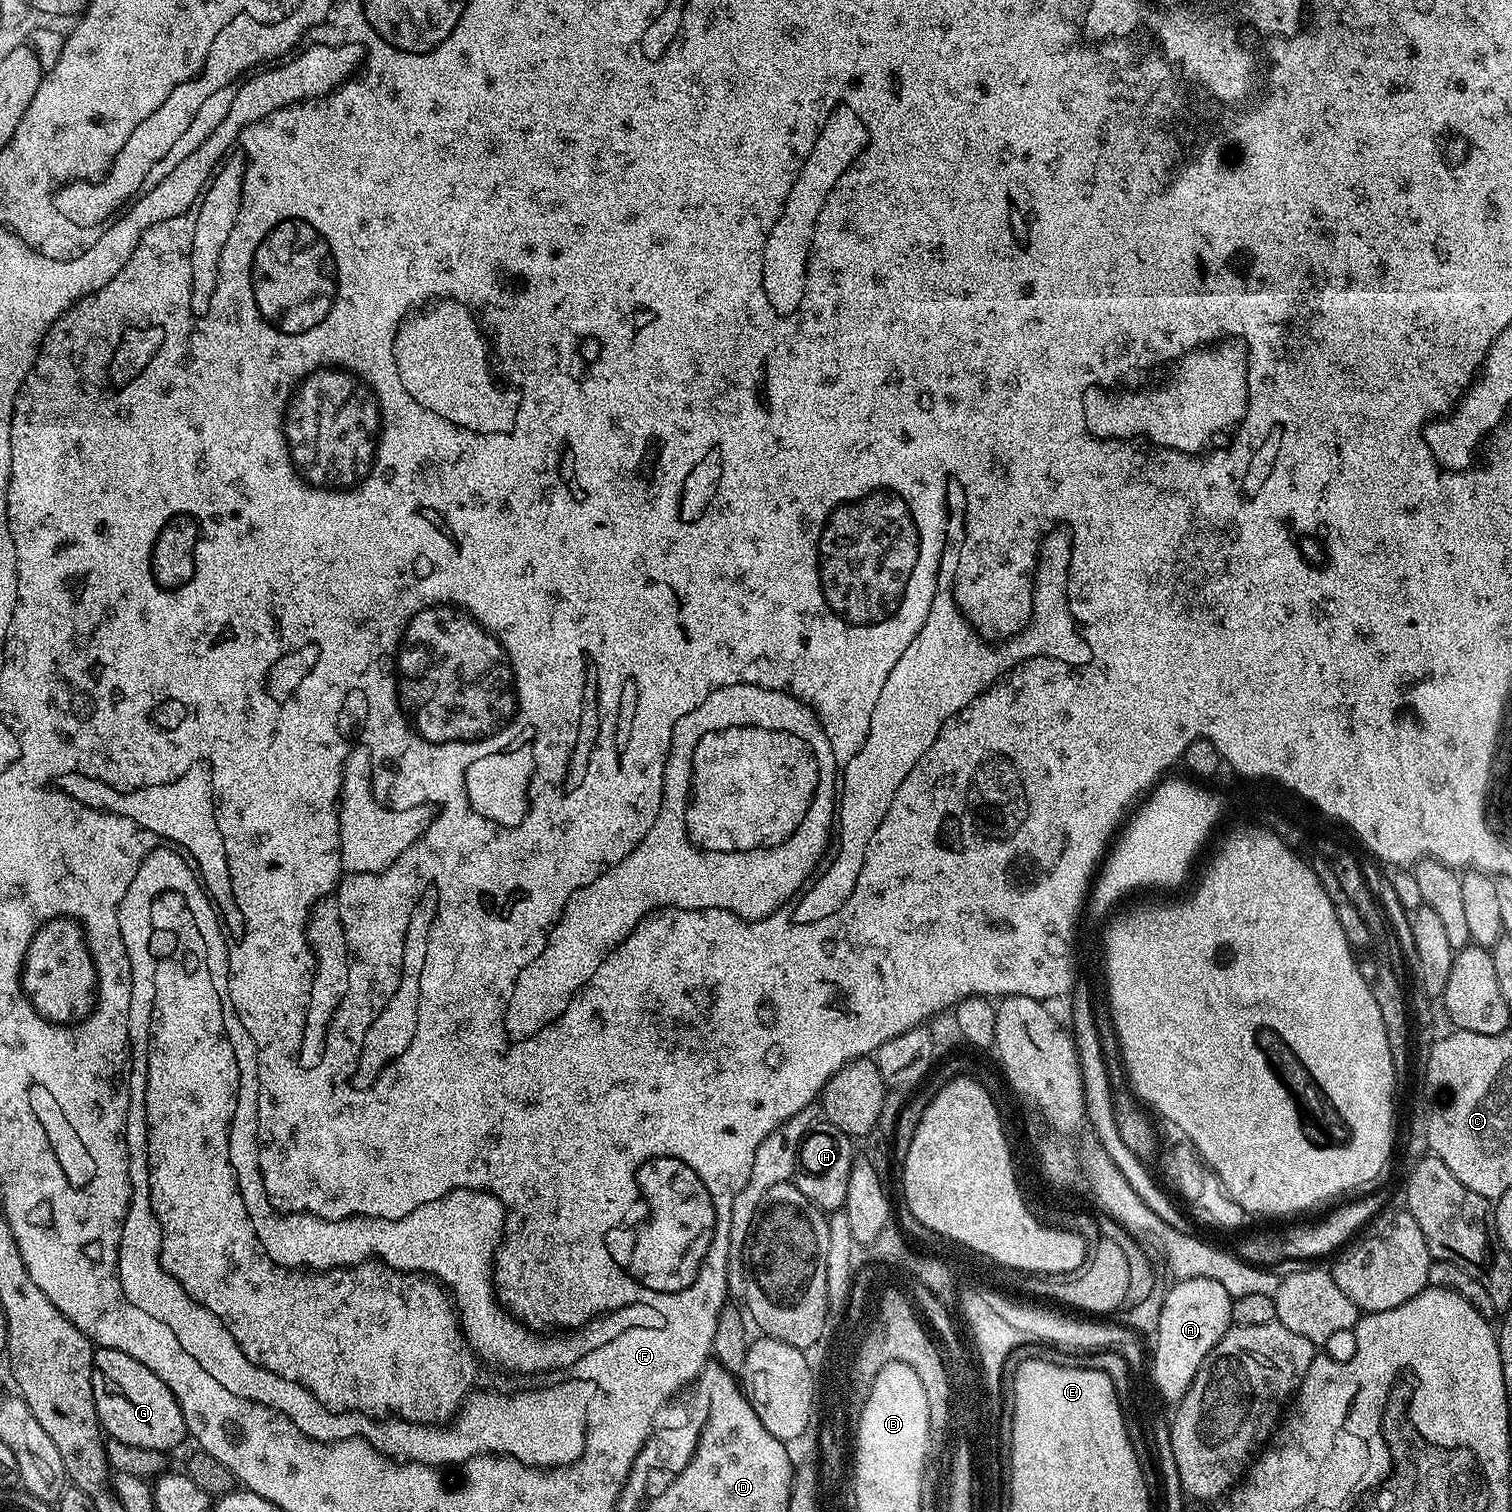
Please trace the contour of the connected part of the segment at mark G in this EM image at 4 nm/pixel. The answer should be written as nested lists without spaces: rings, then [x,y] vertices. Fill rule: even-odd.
[[[96,1348],[92,1354],[92,1389],[100,1427],[111,1439],[163,1453],[186,1440],[188,1427],[170,1386],[154,1370],[146,1370],[138,1358],[122,1354],[122,1350]]]

